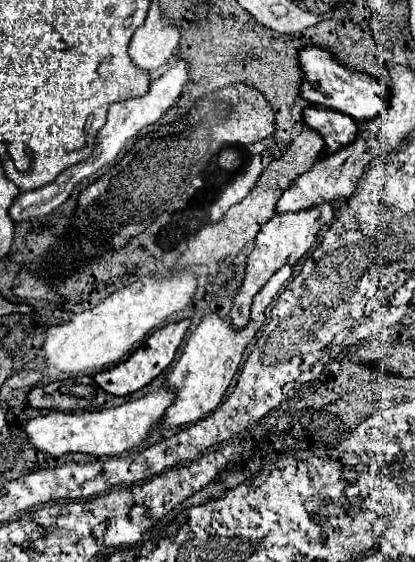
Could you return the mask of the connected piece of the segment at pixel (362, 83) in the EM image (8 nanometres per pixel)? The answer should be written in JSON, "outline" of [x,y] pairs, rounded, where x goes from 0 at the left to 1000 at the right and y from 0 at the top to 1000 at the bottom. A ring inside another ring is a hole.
{"outline":[[[740,78],[740,85],[720,85],[720,117],[730,121],[730,157],[720,164],[725,174],[749,185],[769,185],[812,199],[831,199],[855,214],[894,214],[913,206],[937,185],[937,157],[908,146],[899,135],[880,128],[860,128],[812,107],[812,100],[783,82]]]}

